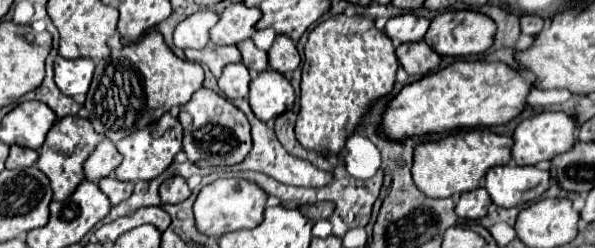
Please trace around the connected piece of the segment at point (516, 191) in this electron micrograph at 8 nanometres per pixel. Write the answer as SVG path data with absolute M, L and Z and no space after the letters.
M494 166L486 172L486 190L496 206L512 208L542 196L550 186L550 174L536 166Z

